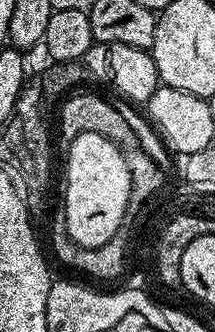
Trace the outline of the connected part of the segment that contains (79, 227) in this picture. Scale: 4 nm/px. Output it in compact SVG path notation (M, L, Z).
M78 133L69 145L72 146L68 149L68 182L62 201L68 234L82 247L102 247L102 243L121 232L120 224L129 216L130 171L118 147L102 135Z

